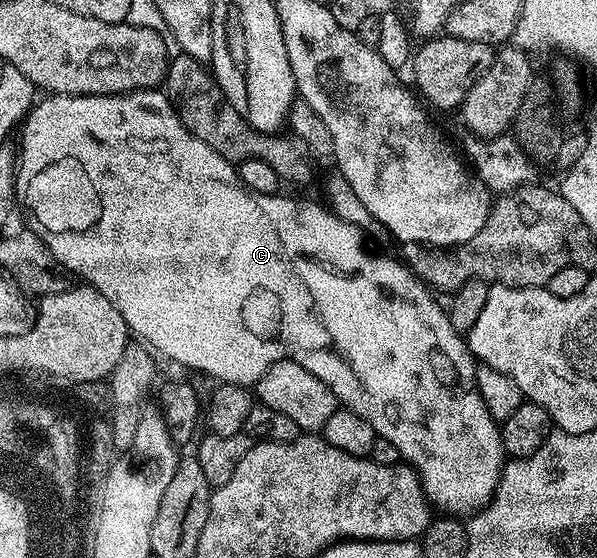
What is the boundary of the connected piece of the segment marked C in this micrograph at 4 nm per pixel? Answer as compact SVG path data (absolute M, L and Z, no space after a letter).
M142 90L139 92L118 94L116 96L59 96L49 94L44 98L46 100L38 99L30 107L19 128L19 131L21 130L21 144L19 143L19 163L17 165L18 201L23 202L23 208L25 204L30 218L38 224L36 227L39 229L45 243L49 245L49 252L57 259L58 265L66 273L74 272L75 275L82 276L80 279L86 285L93 287L100 294L103 294L104 298L107 298L107 301L111 302L111 305L115 306L116 310L121 312L128 331L138 341L144 342L154 353L160 354L162 352L167 359L174 360L175 363L182 364L185 368L194 368L197 372L206 372L207 375L214 376L214 381L223 384L253 386L256 385L258 378L275 362L279 362L280 360L294 360L295 362L299 362L299 366L303 366L303 370L311 370L311 374L315 374L315 378L319 378L319 382L323 382L323 386L327 386L333 391L338 405L350 408L355 414L367 418L367 422L371 422L371 426L377 431L377 435L387 438L387 442L391 442L391 446L395 446L395 450L399 450L401 460L416 472L418 480L421 481L421 489L425 491L426 500L429 501L430 505L436 511L437 508L441 511L438 513L448 514L453 518L469 518L480 512L493 499L493 491L495 491L497 483L501 480L501 469L507 463L505 447L501 441L501 425L493 419L493 415L487 410L487 406L477 389L478 365L475 363L473 353L469 350L466 337L462 333L457 332L455 326L451 326L448 311L443 307L443 304L440 304L436 300L438 297L414 273L413 277L397 260L388 260L385 256L372 256L365 249L364 238L366 237L363 235L362 230L352 225L351 222L345 222L343 218L337 217L328 207L322 206L320 208L319 205L312 204L309 200L292 200L291 197L284 196L284 194L268 196L267 194L255 194L254 192L247 191L243 186L243 182L237 176L236 167L230 164L228 160L224 160L219 154L215 154L215 150L211 150L211 146L207 146L207 142L199 142L199 138L195 138L195 134L191 134L185 129L180 114L173 106L173 101L169 99L164 91Z

